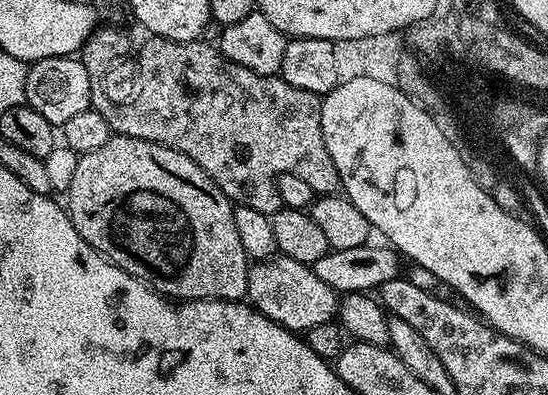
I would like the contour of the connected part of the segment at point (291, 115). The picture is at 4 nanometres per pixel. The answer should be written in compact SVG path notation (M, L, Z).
M153 36L147 37L145 40L147 42L143 44L142 51L137 51L136 54L138 67L140 68L140 92L130 102L126 102L126 110L106 110L106 115L104 115L104 120L108 120L108 124L114 134L123 134L124 136L132 136L136 140L148 140L156 144L164 144L168 148L188 156L196 164L200 164L200 168L204 168L204 172L216 185L222 182L222 178L226 178L226 182L230 182L230 174L238 174L238 178L234 178L234 186L226 186L226 182L222 182L222 185L219 186L220 192L224 192L224 196L228 196L231 203L237 200L238 194L242 194L242 190L254 190L254 186L266 186L266 182L273 182L280 174L300 176L300 180L307 182L313 188L315 195L318 196L339 193L342 185L340 172L336 172L336 164L332 164L332 156L328 156L328 144L324 144L322 123L316 120L315 107L313 110L308 103L293 102L290 98L274 98L274 94L293 95L295 91L292 88L292 84L288 84L281 76L272 74L255 74L251 77L252 73L248 68L242 67L240 64L226 58L217 45L212 44L212 46L209 46L206 40L173 42L167 38L155 38Z

